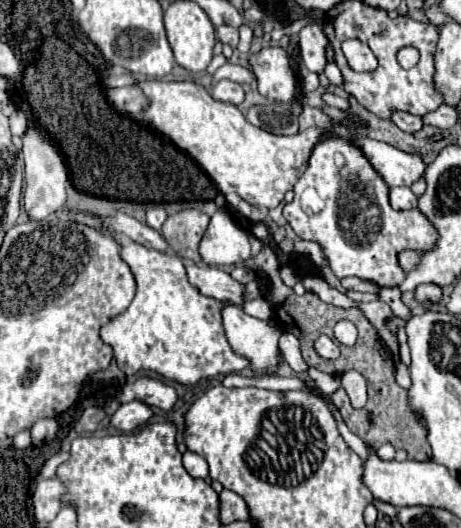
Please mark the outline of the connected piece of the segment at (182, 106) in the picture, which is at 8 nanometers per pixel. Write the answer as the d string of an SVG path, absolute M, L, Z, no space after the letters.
M142 81L140 87L152 101L142 121L188 151L206 169L220 193L236 192L256 207L278 207L306 171L306 163L318 141L330 137L330 131L324 127L310 127L290 137L262 131L248 123L236 105L212 99L212 95L194 81Z

